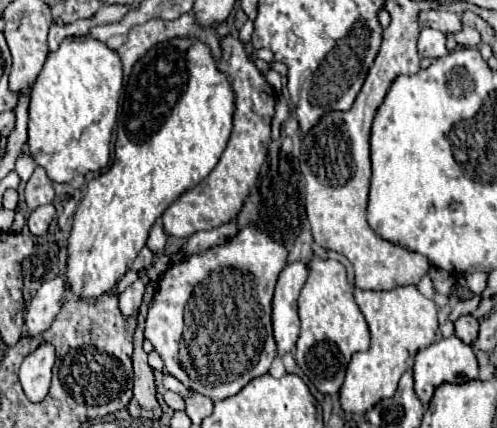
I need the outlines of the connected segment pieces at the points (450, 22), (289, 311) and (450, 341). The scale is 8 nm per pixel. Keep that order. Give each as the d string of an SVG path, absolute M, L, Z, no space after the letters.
M438 9L420 11L418 23L420 23L420 27L432 27L432 29L438 29L442 33L456 33L462 29L460 15L450 13L450 11L438 11Z
M298 261L282 269L272 299L272 329L278 357L292 351L300 333L298 295L306 281L306 263Z
M454 335L448 337L448 339L434 341L432 345L424 347L416 353L416 359L414 359L414 391L416 391L416 395L418 395L418 399L422 401L424 407L428 405L434 389L440 383L446 383L446 381L448 383L464 383L464 381L470 381L470 379L478 379L476 355L474 355L470 345L462 343Z

